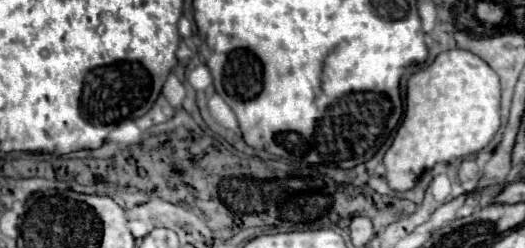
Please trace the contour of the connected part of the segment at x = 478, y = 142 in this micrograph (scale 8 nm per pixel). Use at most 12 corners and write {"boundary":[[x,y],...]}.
{"boundary":[[463,49],[407,81],[383,155],[393,191],[481,151],[499,77]]}

